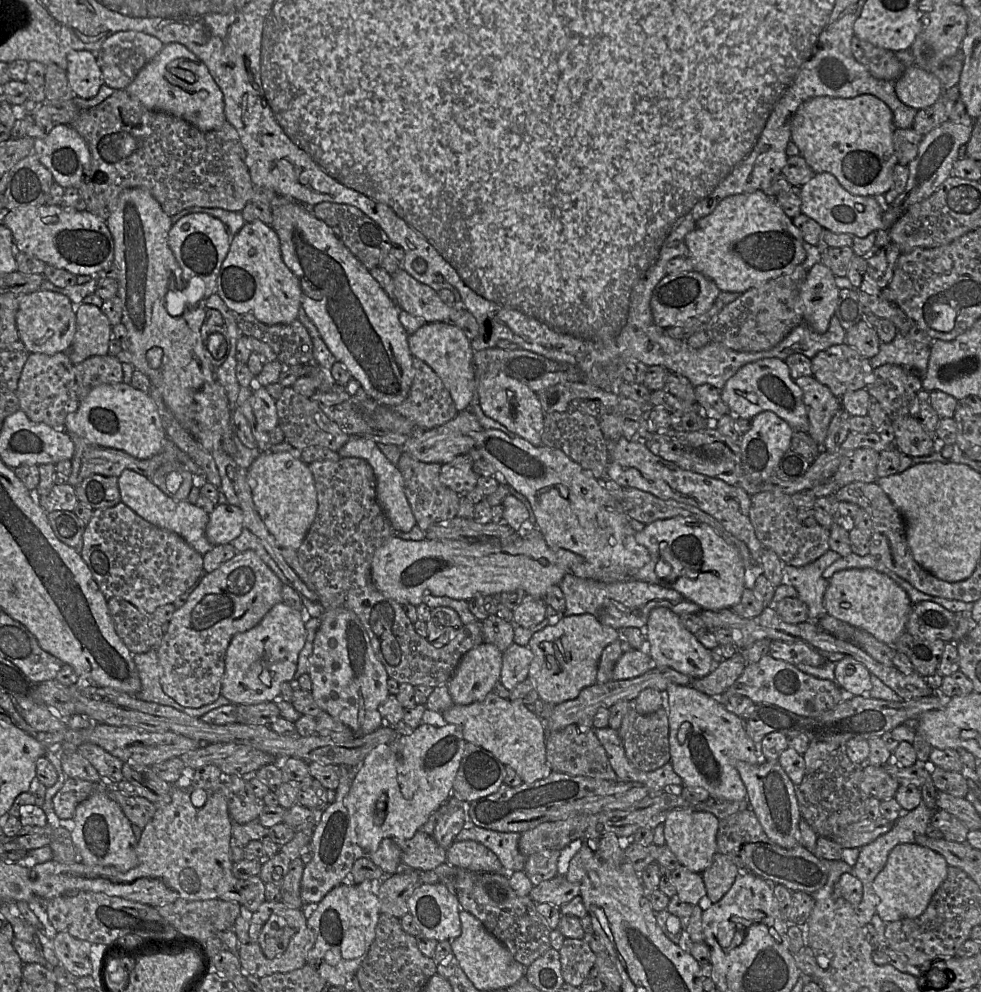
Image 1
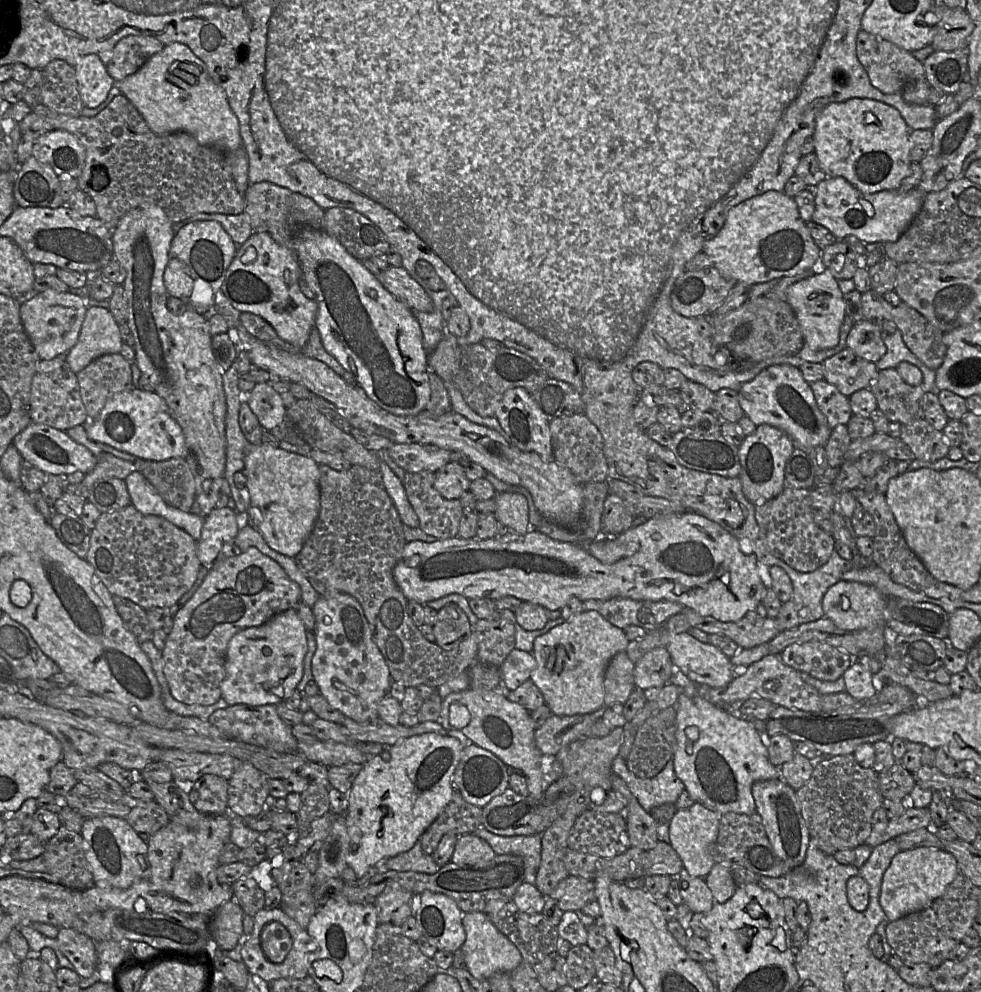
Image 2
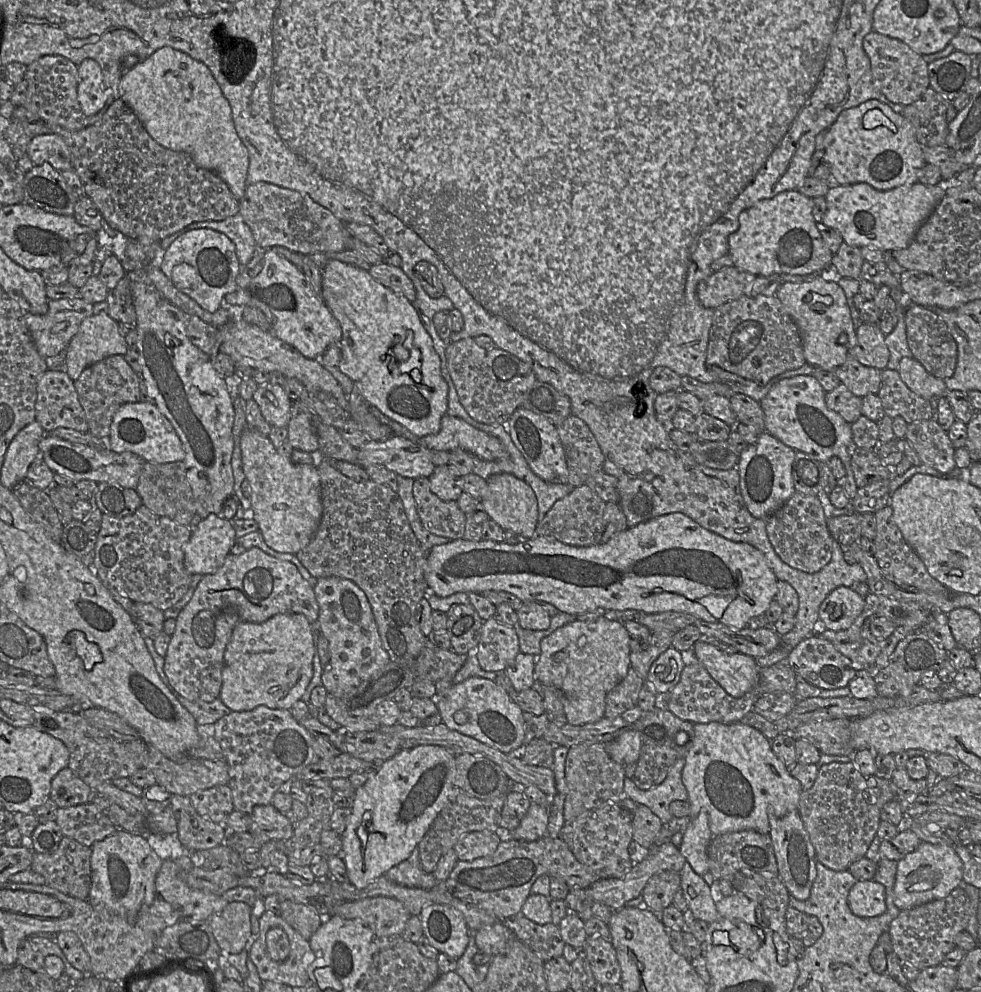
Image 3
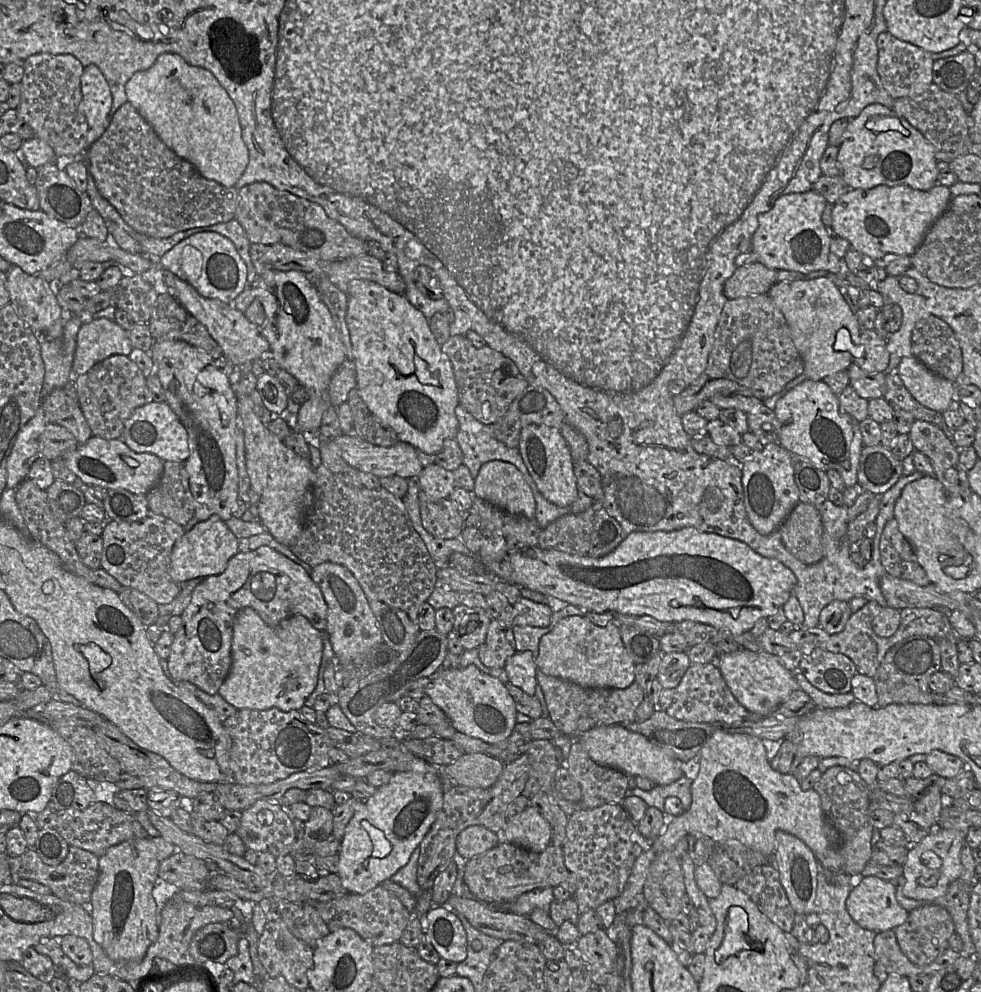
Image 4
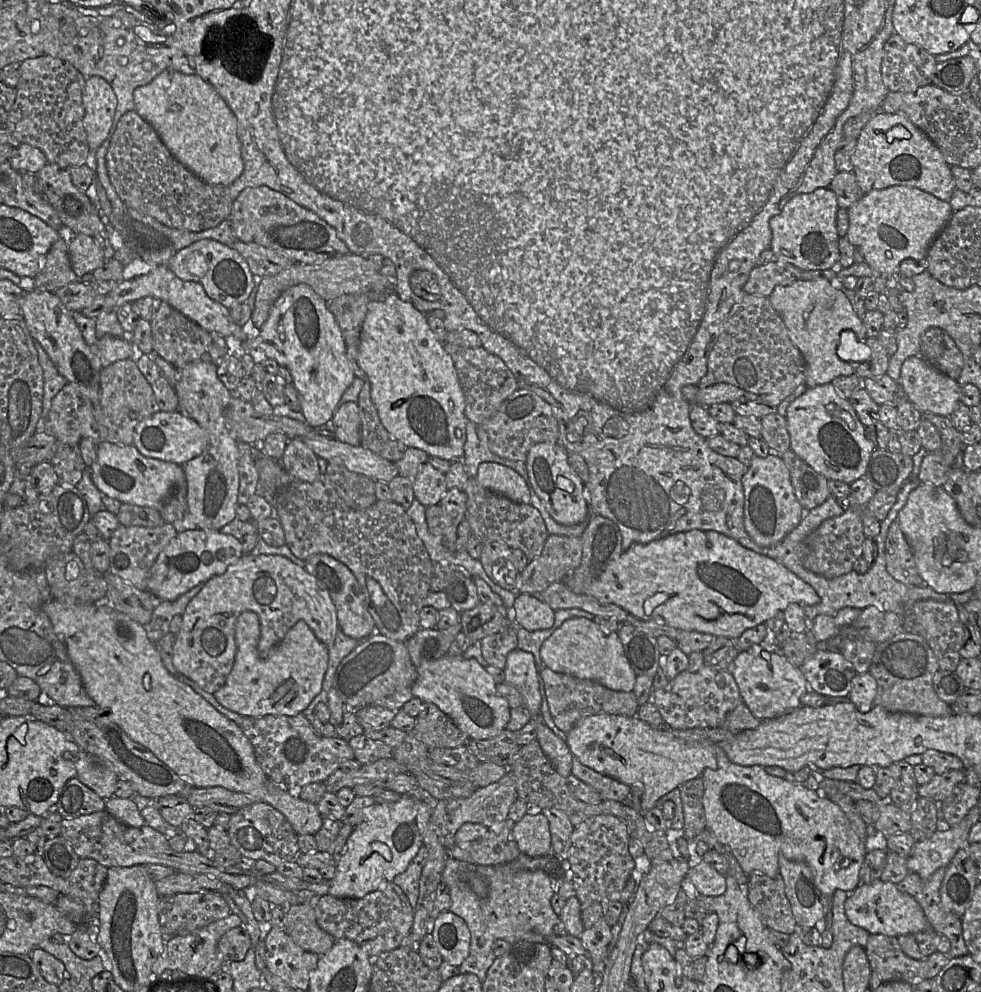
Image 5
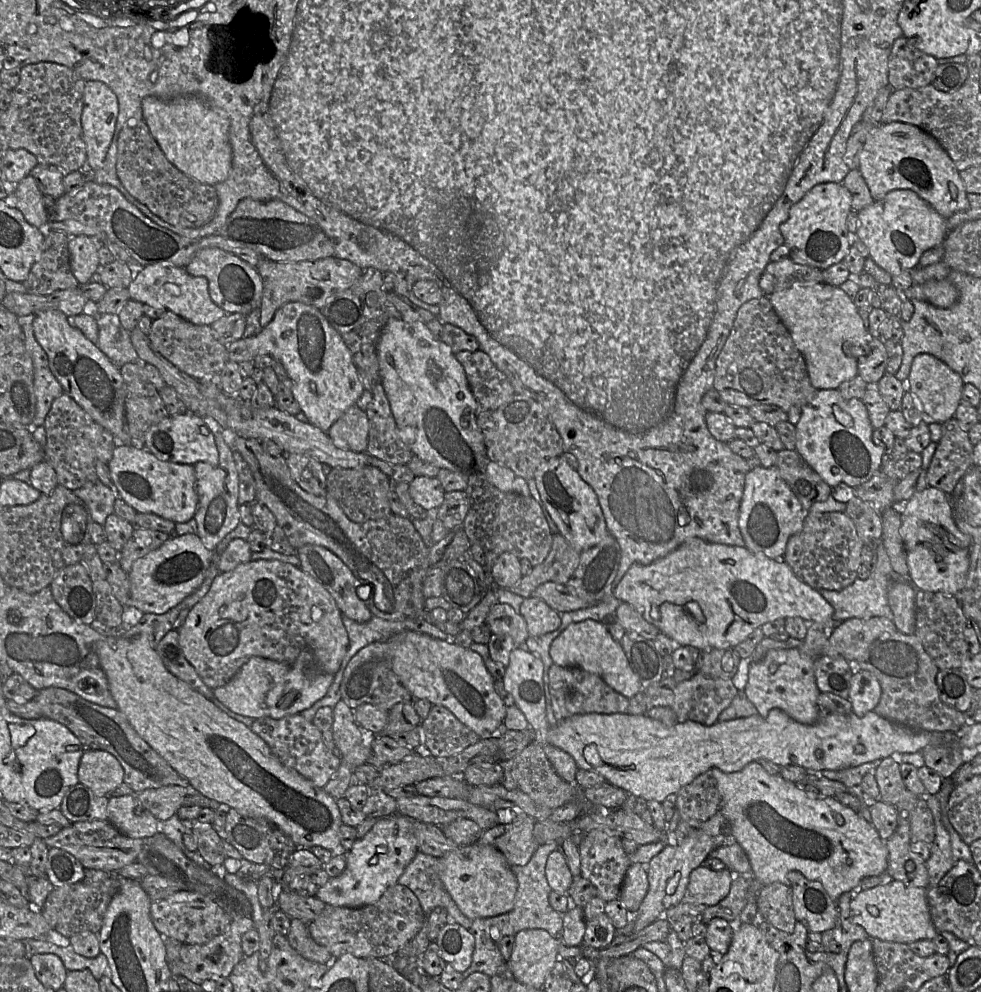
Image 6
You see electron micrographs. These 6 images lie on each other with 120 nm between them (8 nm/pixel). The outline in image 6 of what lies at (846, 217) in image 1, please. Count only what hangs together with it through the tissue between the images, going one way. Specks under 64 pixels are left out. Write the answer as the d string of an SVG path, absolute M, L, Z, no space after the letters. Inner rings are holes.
M908 189L889 192L883 199L859 211L857 218L856 237L867 247L869 257L891 276L918 267L922 254L943 244L948 233L947 219Z

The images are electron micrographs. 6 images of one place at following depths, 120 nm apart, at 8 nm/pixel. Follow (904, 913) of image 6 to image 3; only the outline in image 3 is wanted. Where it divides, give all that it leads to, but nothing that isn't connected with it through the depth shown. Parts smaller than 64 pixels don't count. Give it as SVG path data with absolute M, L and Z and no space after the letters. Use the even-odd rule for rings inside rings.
M858 880L850 889L848 904L856 916L875 917L886 911L885 887L874 880Z

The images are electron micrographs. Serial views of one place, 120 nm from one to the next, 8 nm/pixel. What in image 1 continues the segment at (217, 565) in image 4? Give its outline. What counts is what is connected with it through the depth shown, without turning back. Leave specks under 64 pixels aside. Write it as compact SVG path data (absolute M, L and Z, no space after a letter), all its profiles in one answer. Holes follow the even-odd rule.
M219 504L209 514L205 533L211 545L230 544L242 532L243 512L240 506Z

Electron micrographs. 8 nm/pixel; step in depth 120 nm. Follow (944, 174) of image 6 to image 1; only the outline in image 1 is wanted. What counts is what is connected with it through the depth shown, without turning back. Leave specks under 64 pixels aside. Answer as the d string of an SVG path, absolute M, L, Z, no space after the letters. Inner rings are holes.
M859 95L854 98L835 98L830 96L814 97L798 108L791 121L791 141L797 145L800 155L815 173L828 172L851 194L858 196L884 195L893 185L893 168L898 164L894 144L893 132L896 129L893 123L893 114L890 108L874 95Z

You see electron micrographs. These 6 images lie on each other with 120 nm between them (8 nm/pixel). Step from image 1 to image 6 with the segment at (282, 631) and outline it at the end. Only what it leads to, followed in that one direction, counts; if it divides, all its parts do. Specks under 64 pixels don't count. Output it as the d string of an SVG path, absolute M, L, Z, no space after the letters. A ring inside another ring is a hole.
M303 650L292 664L254 656L242 665L229 682L213 689L213 694L231 711L254 719L280 719L300 714L322 699L334 680L332 674L313 673L312 665L313 655L310 650Z

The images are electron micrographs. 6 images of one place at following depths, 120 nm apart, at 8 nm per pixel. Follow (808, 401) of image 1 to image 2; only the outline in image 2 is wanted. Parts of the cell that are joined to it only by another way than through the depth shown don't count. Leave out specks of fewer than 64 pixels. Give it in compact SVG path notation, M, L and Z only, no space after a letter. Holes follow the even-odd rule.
M825 380L810 383L817 406L826 417L831 429L847 424L853 415L849 397L844 396L836 386Z

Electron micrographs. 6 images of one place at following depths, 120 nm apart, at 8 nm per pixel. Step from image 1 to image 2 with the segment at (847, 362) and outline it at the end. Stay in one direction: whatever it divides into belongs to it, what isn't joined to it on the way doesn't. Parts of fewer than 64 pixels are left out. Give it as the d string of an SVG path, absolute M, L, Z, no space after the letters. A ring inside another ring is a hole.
M845 348L823 362L824 380L838 388L847 397L860 389L868 389L879 370L876 363L857 356Z

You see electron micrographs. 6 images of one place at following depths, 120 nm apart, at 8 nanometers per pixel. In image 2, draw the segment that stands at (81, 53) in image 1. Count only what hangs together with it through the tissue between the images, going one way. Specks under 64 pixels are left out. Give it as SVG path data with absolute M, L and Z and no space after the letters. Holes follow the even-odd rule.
M96 54L83 56L74 66L78 91L84 107L95 108L107 98L115 81Z

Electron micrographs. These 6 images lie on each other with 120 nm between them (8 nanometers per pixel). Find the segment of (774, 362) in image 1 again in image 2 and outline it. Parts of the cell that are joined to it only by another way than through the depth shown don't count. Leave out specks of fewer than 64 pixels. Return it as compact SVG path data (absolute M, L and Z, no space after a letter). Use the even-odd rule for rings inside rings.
M771 365L752 380L742 385L738 399L745 415L756 425L768 424L784 431L795 443L795 448L825 446L832 429L817 406L810 384L803 378L799 368L791 365Z

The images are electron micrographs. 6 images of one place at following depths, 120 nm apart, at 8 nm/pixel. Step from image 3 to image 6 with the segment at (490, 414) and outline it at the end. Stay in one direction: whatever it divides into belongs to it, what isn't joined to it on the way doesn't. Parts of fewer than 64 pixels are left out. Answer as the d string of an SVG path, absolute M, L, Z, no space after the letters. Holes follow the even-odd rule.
M460 351L455 358L463 366L468 384L477 402L477 416L495 409L515 394L508 377L483 351Z

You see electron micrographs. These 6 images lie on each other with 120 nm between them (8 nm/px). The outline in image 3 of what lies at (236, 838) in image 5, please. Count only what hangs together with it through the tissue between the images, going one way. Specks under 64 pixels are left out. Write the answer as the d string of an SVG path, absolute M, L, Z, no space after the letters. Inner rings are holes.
M271 803L255 806L250 817L249 832L262 839L263 842L286 840L293 835L294 827L290 820Z

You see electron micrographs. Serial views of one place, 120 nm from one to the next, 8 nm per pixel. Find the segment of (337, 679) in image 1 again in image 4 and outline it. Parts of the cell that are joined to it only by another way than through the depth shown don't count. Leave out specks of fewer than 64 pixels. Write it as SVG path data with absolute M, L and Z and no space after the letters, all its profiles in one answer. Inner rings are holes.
M323 562L312 568L312 580L320 587L328 606L326 634L340 669L383 642L383 637L366 595L353 574L344 566Z

